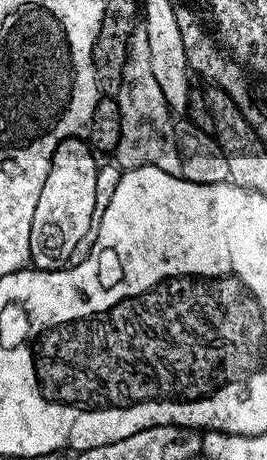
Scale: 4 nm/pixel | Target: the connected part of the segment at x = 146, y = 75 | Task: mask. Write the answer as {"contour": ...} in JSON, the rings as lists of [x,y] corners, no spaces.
{"contour":[[[143,26],[134,28],[131,34],[129,53],[119,76],[121,89],[115,92],[115,97],[122,114],[122,133],[115,151],[117,167],[128,170],[155,166],[172,176],[181,175],[175,116],[163,98],[163,90],[159,90],[159,82],[155,82],[155,73],[151,71],[151,49],[147,42],[147,30]]]}

